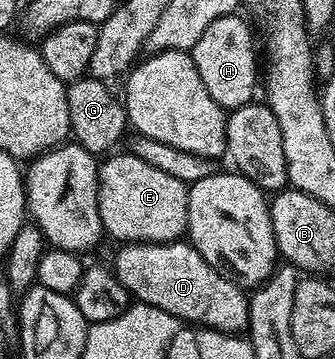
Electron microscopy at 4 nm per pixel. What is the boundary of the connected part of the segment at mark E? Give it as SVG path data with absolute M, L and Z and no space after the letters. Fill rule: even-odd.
M130 152L112 153L99 162L99 215L103 229L123 244L158 244L184 237L189 212L188 183L176 180Z

